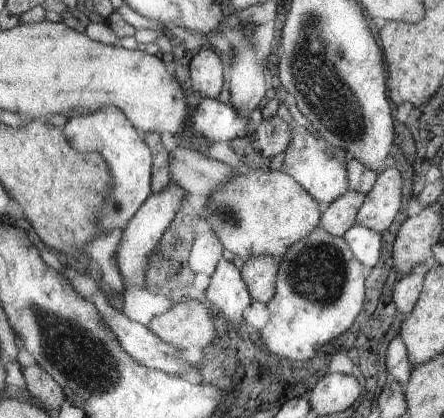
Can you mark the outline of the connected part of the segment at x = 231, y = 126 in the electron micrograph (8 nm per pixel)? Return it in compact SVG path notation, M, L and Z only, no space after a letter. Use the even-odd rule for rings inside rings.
M204 98L192 116L192 128L210 142L222 142L232 138L244 138L250 128L248 116L244 116L236 106L222 104L214 98Z

